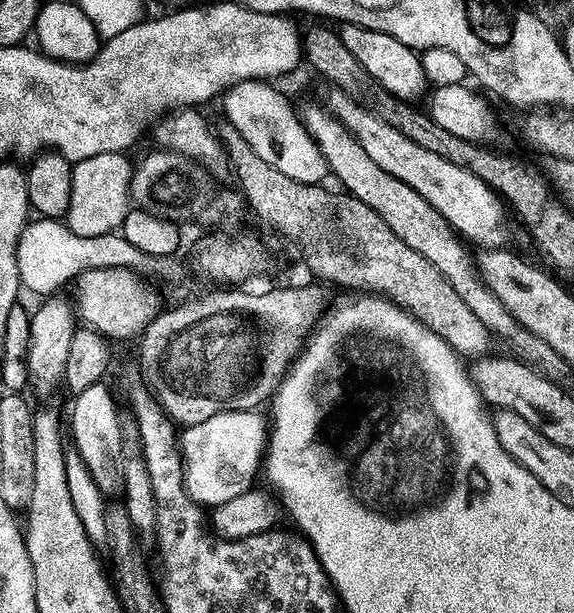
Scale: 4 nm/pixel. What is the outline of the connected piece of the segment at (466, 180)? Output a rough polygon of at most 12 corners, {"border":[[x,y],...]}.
{"border":[[345,91],[327,106],[465,240],[500,245],[500,195]]}

